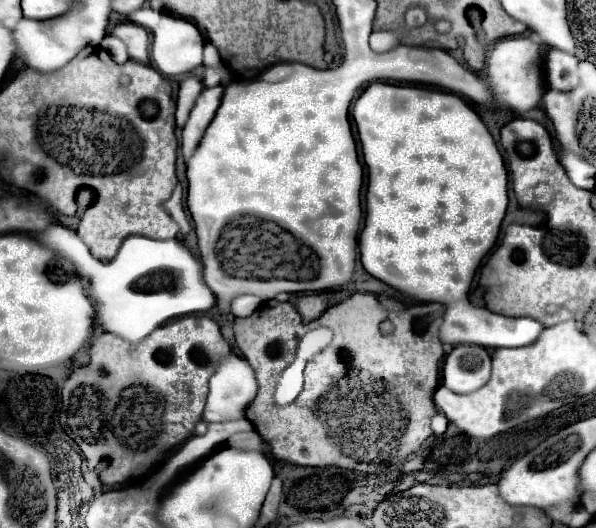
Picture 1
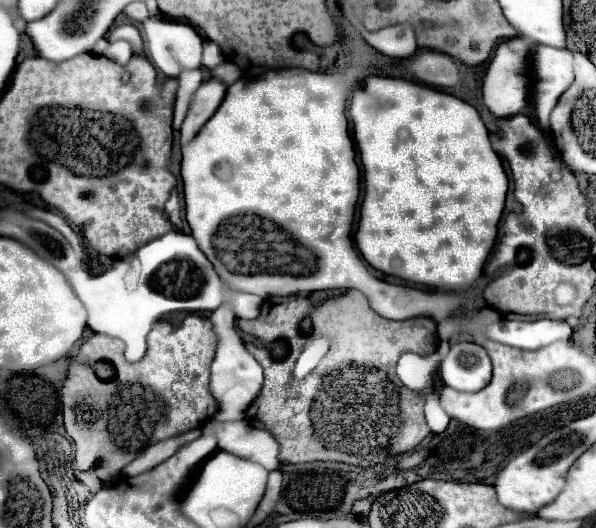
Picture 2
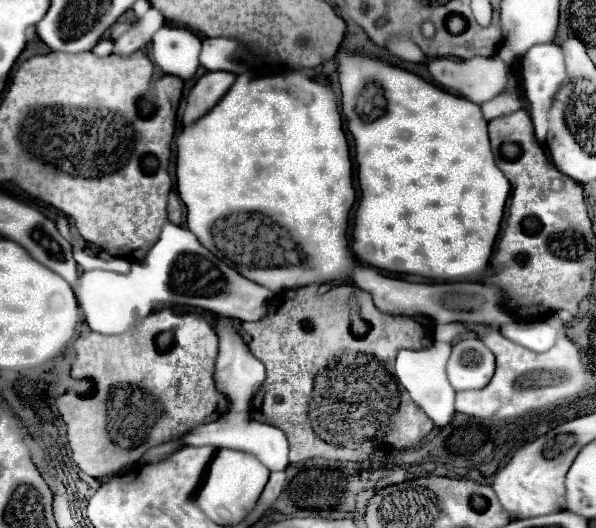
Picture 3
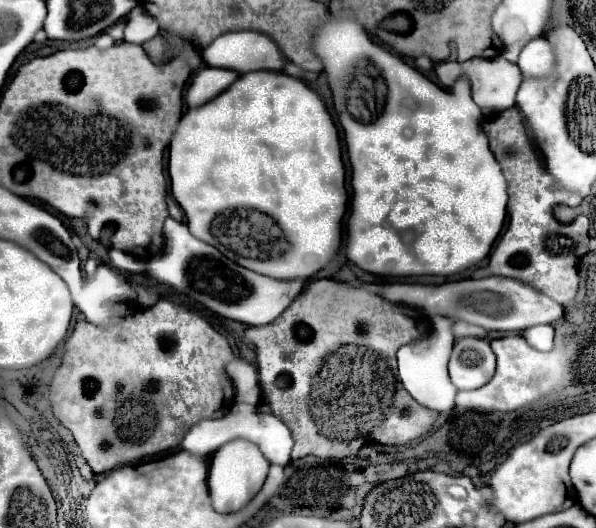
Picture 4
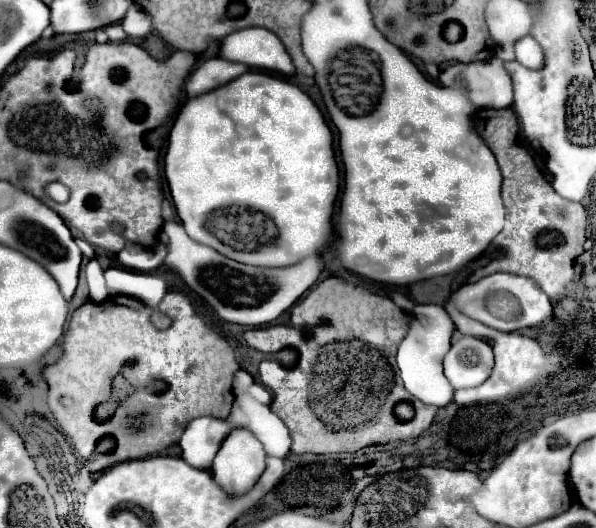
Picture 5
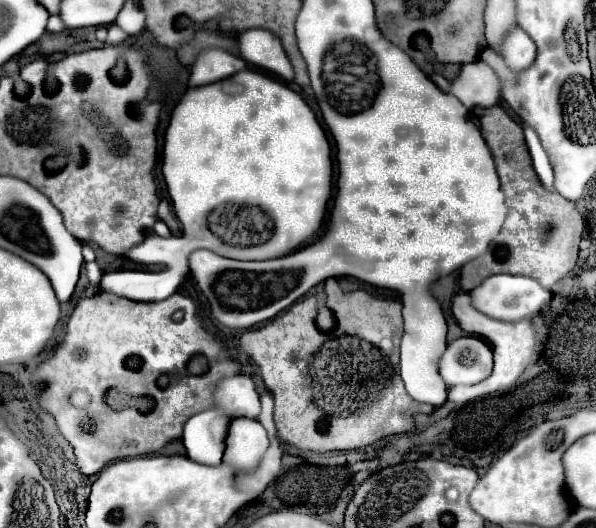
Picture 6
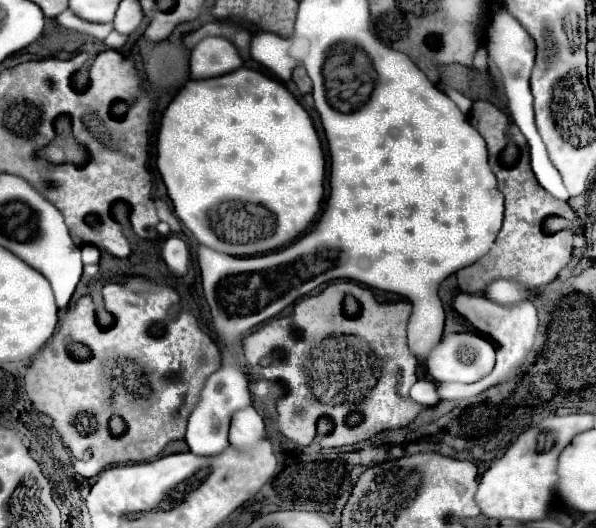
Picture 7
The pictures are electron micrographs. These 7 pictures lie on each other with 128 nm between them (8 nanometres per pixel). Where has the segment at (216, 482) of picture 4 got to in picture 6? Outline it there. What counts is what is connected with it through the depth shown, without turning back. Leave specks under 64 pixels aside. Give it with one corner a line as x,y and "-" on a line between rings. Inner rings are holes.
234,418
226,438
224,462
236,470
252,470
268,448
264,426
252,418

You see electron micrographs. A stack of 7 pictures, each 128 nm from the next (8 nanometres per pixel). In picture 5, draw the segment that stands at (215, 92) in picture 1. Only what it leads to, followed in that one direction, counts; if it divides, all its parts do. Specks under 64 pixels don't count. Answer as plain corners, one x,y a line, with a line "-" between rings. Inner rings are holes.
220,56
210,58
200,68
194,70
190,80
186,82
186,92
188,92
188,96
200,96
204,92
210,92
210,90
222,86
222,84
228,84
230,80
238,78
244,72
248,72
246,64
230,62

